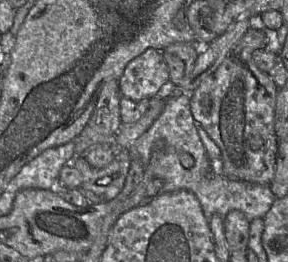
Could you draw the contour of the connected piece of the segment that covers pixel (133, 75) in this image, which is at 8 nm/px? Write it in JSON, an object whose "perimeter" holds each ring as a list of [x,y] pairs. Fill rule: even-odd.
{"perimeter":[[[148,48],[127,64],[118,87],[122,96],[138,101],[154,98],[167,82],[169,69],[162,51]]]}

